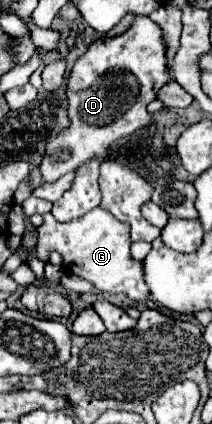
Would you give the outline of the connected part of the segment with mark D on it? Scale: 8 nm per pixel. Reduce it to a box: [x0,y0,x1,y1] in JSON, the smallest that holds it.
[40,16,168,182]

